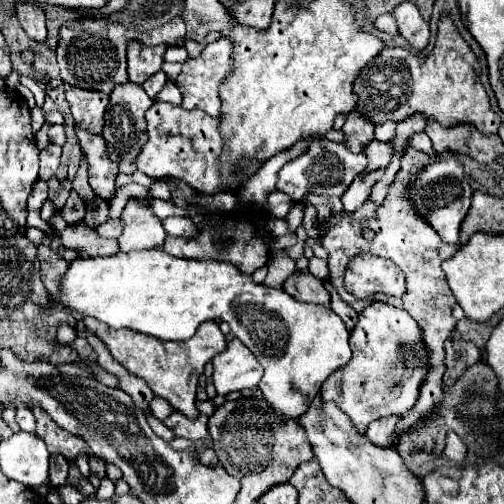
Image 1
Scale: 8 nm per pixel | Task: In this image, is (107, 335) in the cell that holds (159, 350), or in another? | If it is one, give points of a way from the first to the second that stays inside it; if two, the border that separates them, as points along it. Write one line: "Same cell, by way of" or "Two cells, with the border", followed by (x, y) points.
Same cell, by way of (134, 347)

